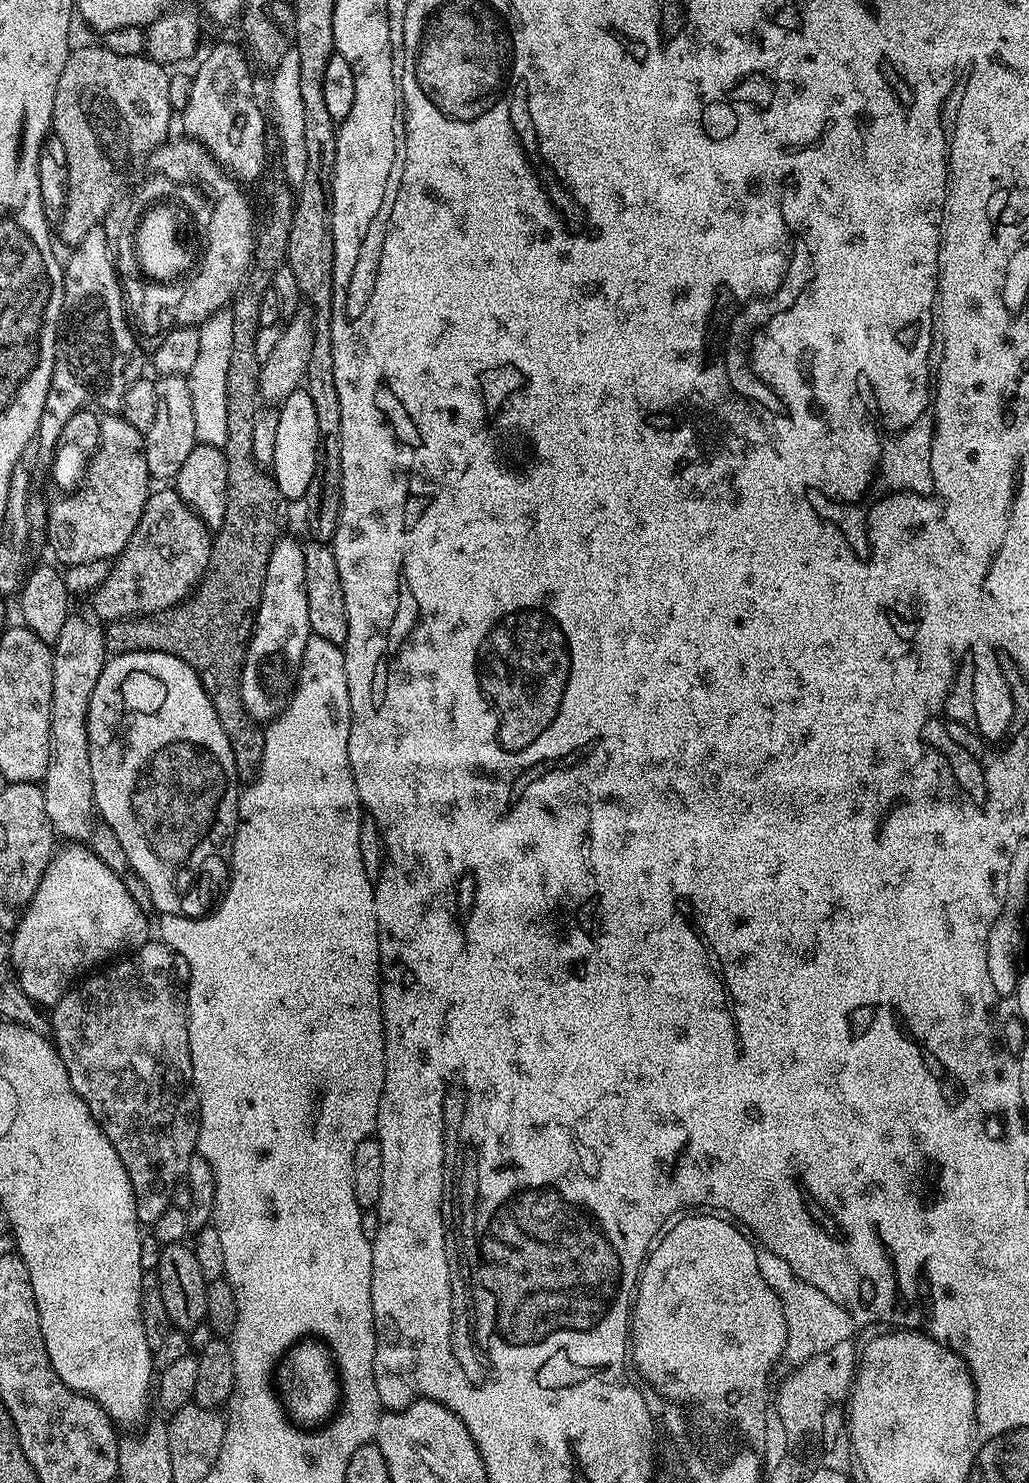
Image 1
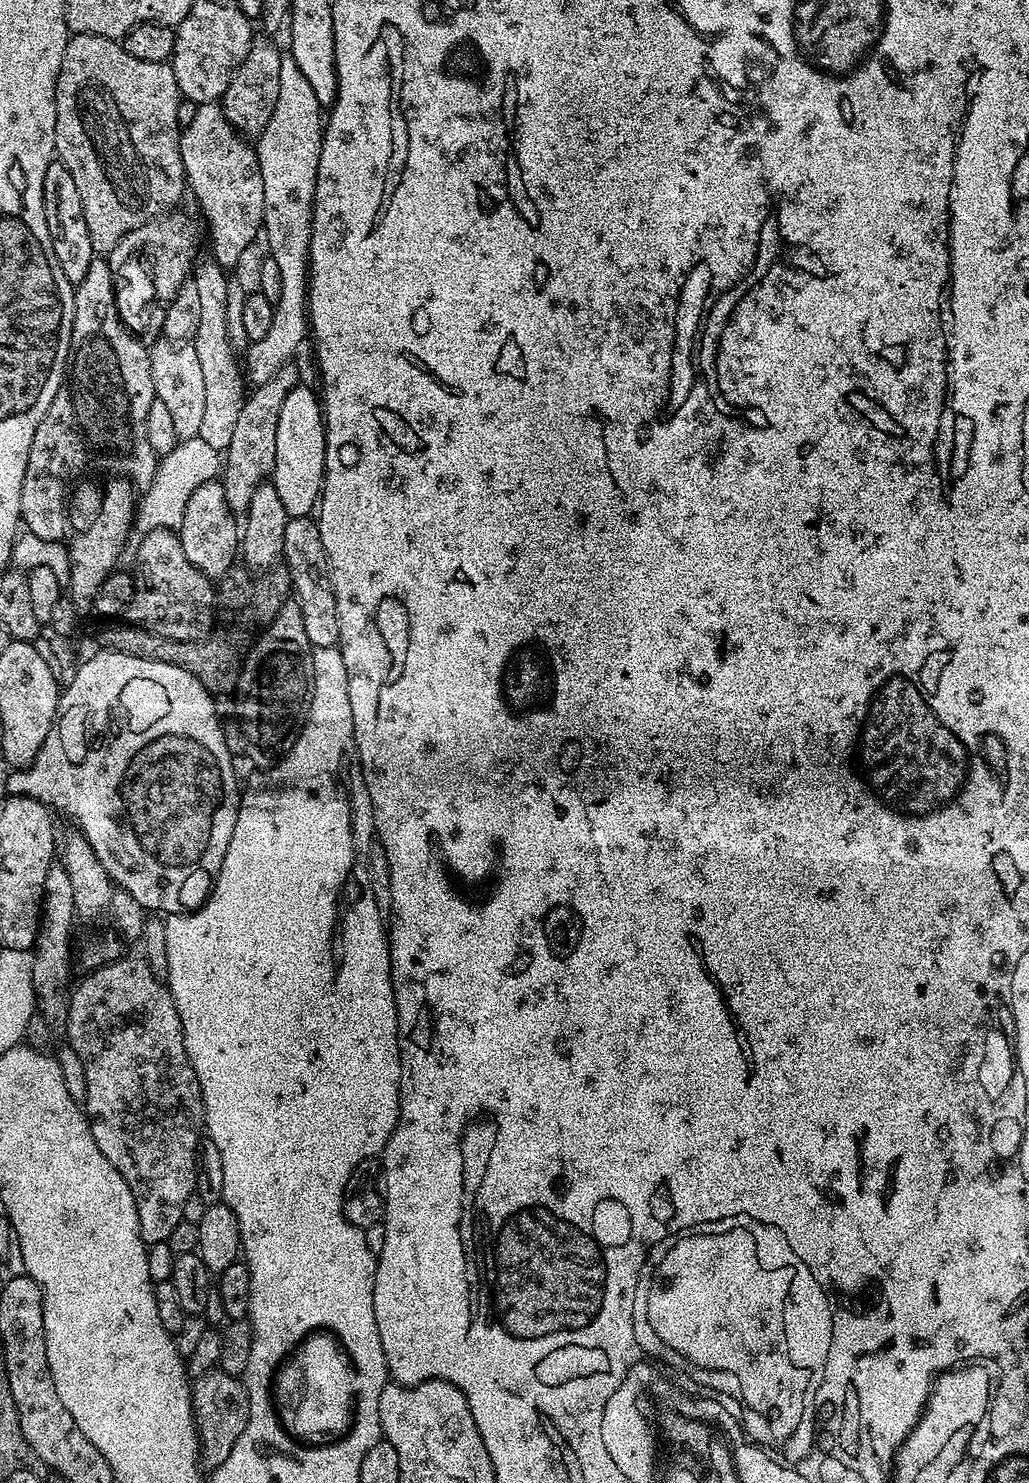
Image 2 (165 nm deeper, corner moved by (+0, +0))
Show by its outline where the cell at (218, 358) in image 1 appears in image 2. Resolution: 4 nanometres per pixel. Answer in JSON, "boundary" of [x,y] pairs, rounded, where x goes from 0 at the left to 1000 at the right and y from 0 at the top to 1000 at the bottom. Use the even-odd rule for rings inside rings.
{"boundary":[[[196,170],[191,172],[188,179],[187,188],[191,194],[192,202],[195,204],[195,216],[192,217],[191,225],[187,233],[192,245],[195,246],[200,272],[192,295],[203,299],[213,305],[222,303],[239,266],[239,258],[235,248],[231,240],[228,240],[229,235],[224,232],[222,225],[220,204],[224,189],[220,186],[219,181],[204,170]]]}

